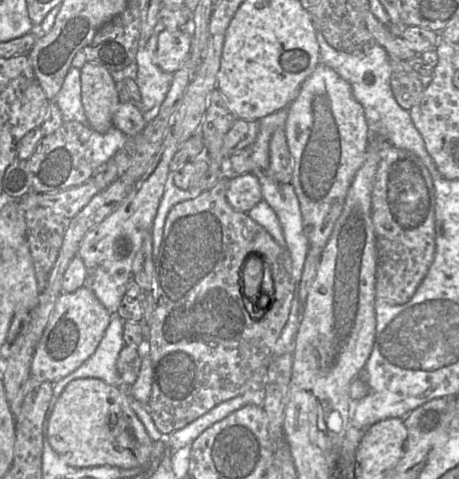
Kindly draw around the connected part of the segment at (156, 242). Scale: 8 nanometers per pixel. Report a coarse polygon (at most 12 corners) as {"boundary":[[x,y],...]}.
{"boundary":[[168,179],[151,230],[152,253],[159,252],[164,225],[175,205],[190,199]]}

